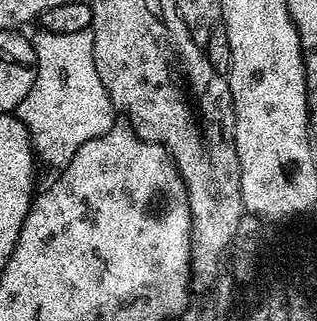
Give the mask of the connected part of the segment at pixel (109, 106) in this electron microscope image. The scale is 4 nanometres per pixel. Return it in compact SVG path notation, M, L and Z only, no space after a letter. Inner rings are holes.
M94 40L66 44L66 52L50 52L50 60L41 61L42 76L34 74L32 90L20 102L16 115L30 132L37 159L61 170L84 142L114 127L116 109L104 90L104 82L100 82L100 74L96 74Z

